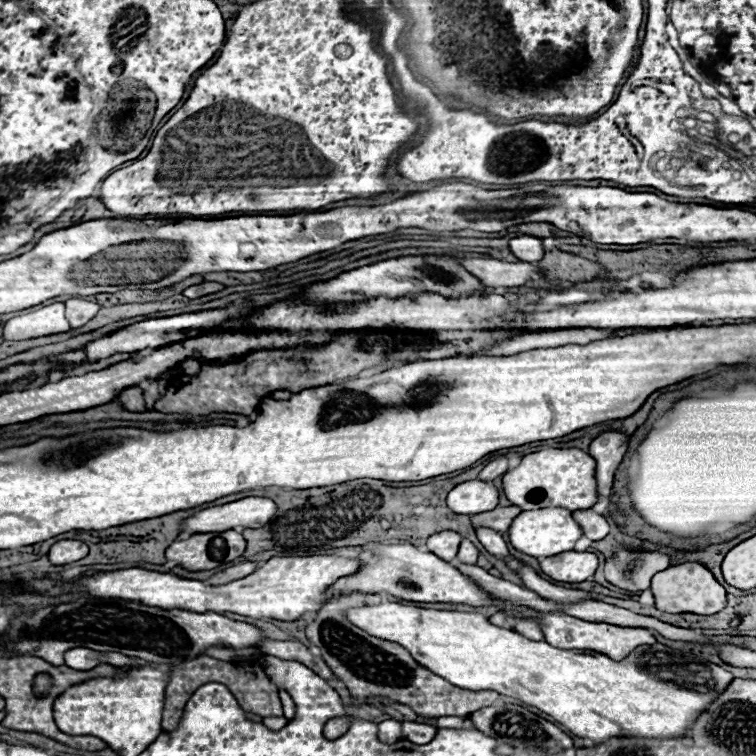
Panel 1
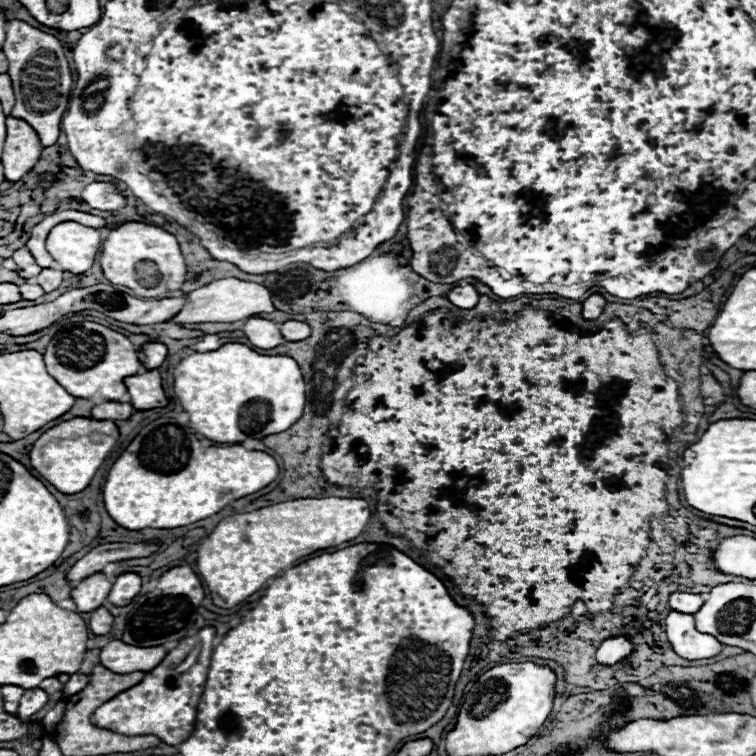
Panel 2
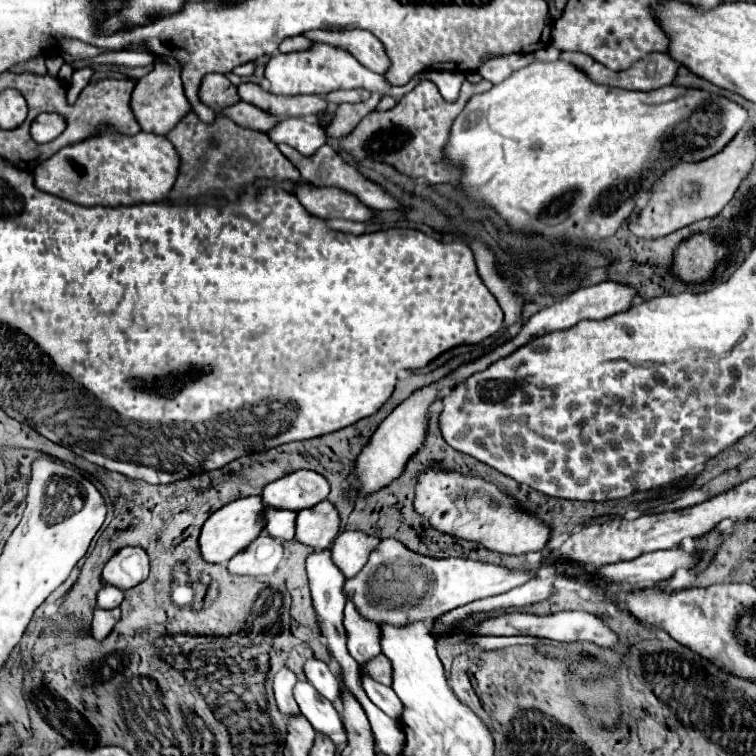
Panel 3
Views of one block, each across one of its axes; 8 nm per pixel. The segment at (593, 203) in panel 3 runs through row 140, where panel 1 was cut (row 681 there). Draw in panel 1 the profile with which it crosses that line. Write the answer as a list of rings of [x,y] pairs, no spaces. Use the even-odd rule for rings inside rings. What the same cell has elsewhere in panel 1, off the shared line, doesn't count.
[[[384,602],[374,606],[358,606],[344,612],[344,616],[368,632],[374,638],[396,642],[406,648],[412,658],[442,676],[454,686],[464,690],[494,690],[504,696],[518,698],[530,706],[550,714],[556,722],[564,724],[576,736],[588,736],[592,742],[604,742],[612,736],[652,736],[652,738],[680,738],[688,724],[730,684],[734,678],[724,668],[664,644],[638,646],[622,662],[614,662],[604,654],[590,650],[560,650],[548,642],[528,640],[518,632],[494,626],[488,616],[480,612],[456,612],[456,610],[430,610],[418,606],[406,606],[398,602]]]

